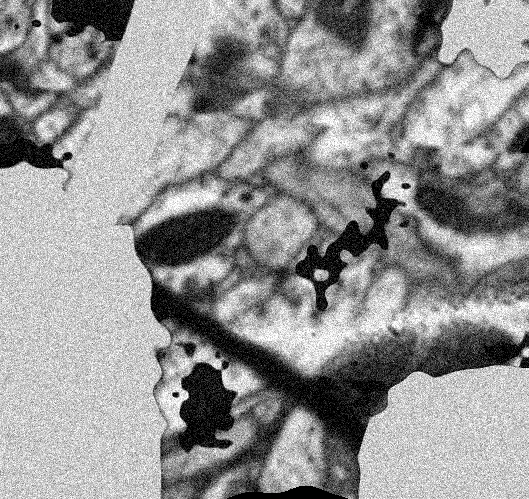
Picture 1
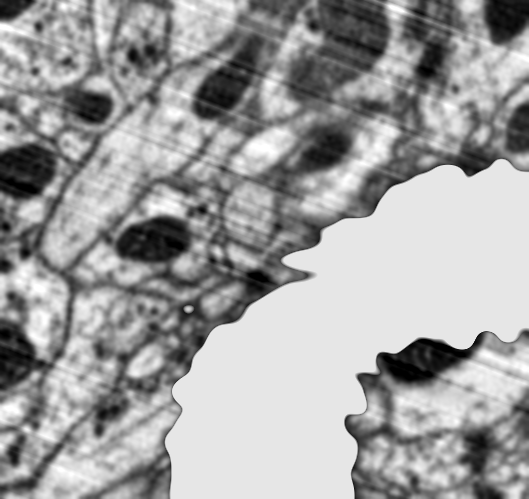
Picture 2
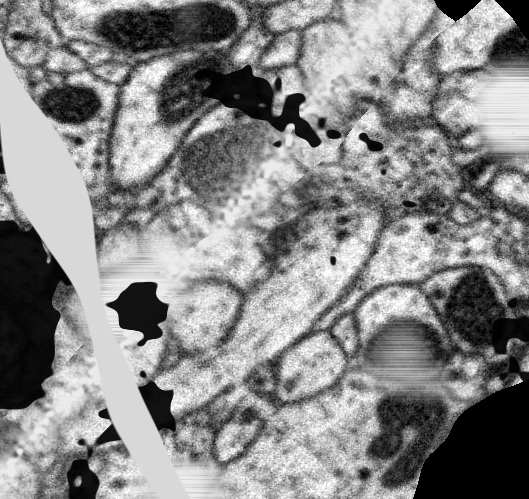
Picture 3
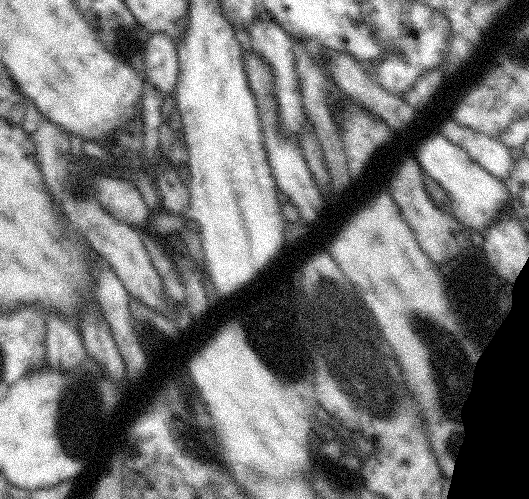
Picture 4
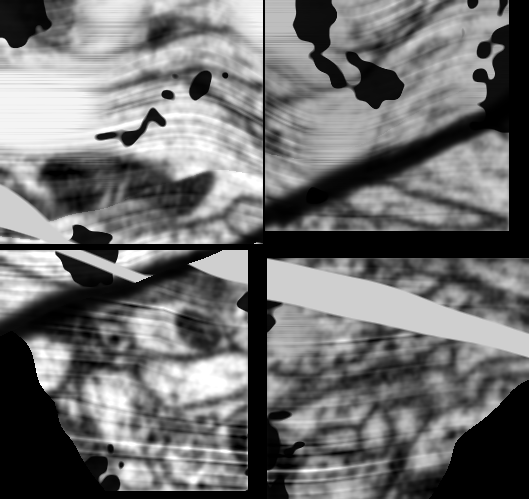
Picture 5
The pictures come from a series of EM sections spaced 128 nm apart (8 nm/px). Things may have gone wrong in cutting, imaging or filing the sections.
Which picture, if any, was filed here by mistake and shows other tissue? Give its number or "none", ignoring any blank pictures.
3

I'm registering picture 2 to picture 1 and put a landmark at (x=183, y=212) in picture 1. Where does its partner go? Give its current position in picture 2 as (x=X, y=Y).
(x=169, y=207)

